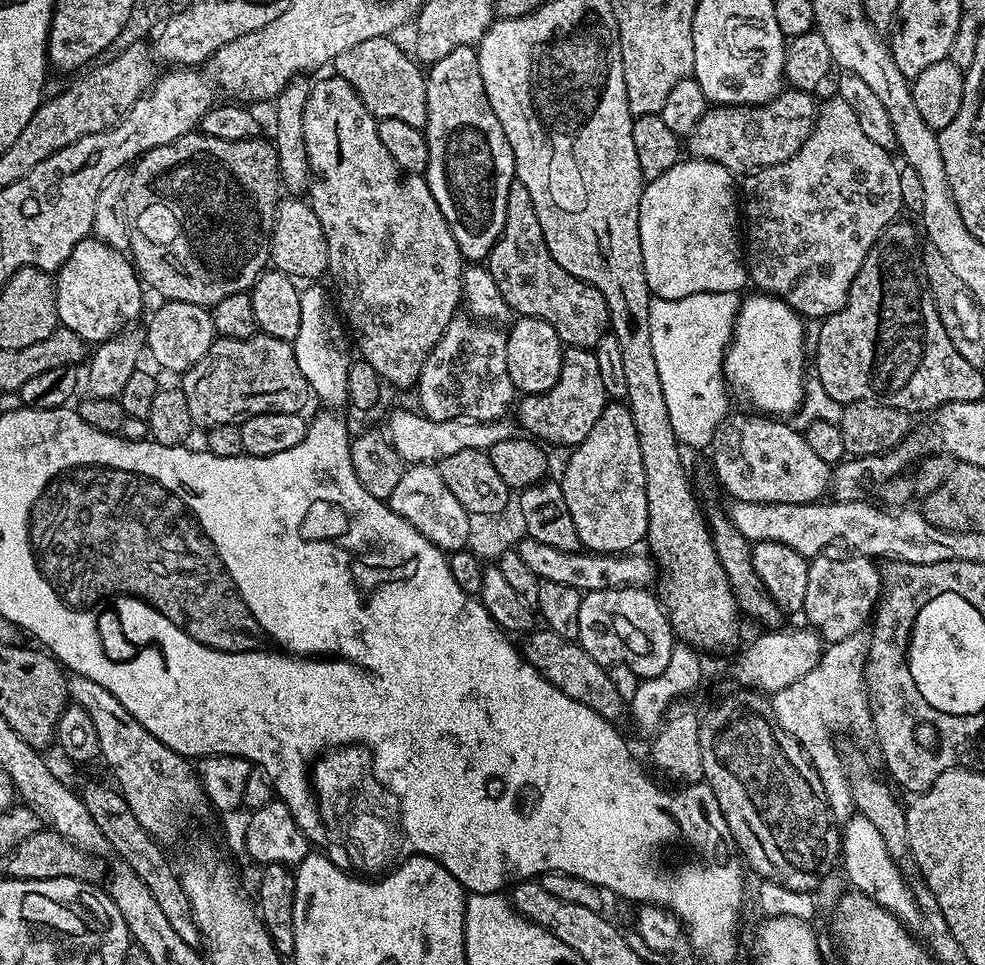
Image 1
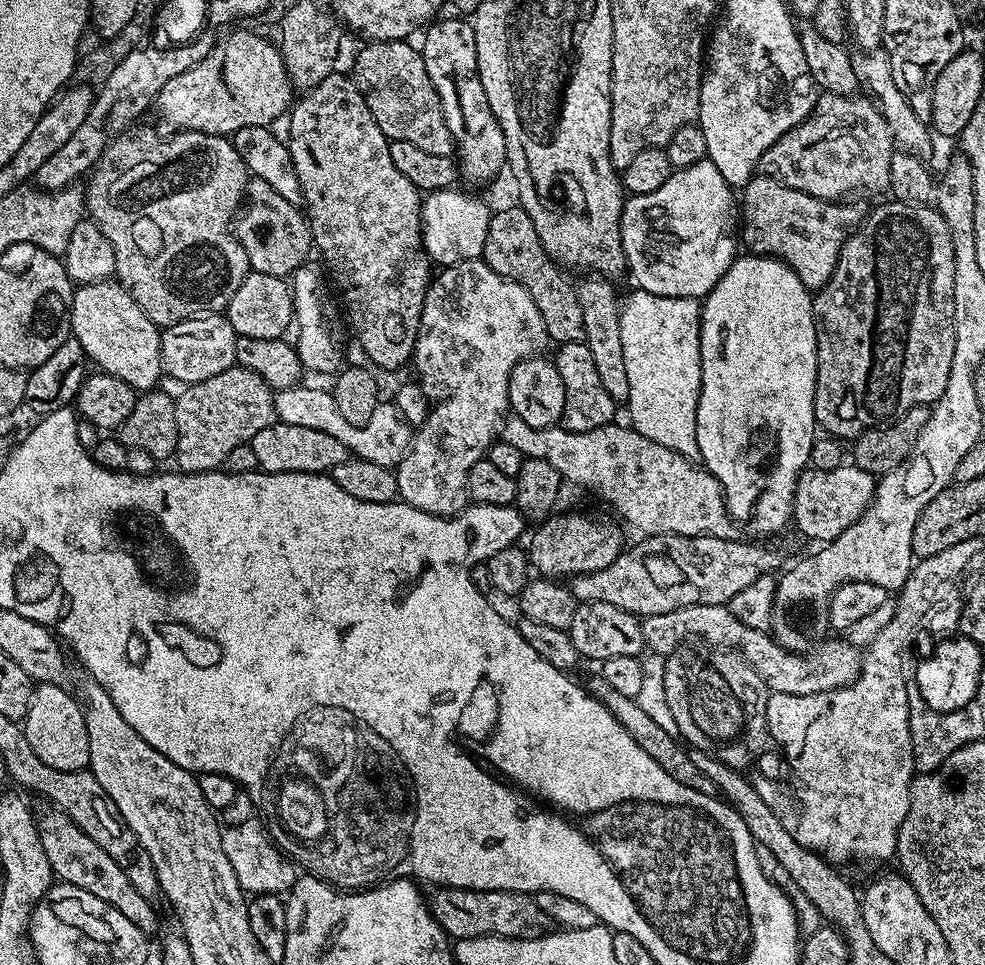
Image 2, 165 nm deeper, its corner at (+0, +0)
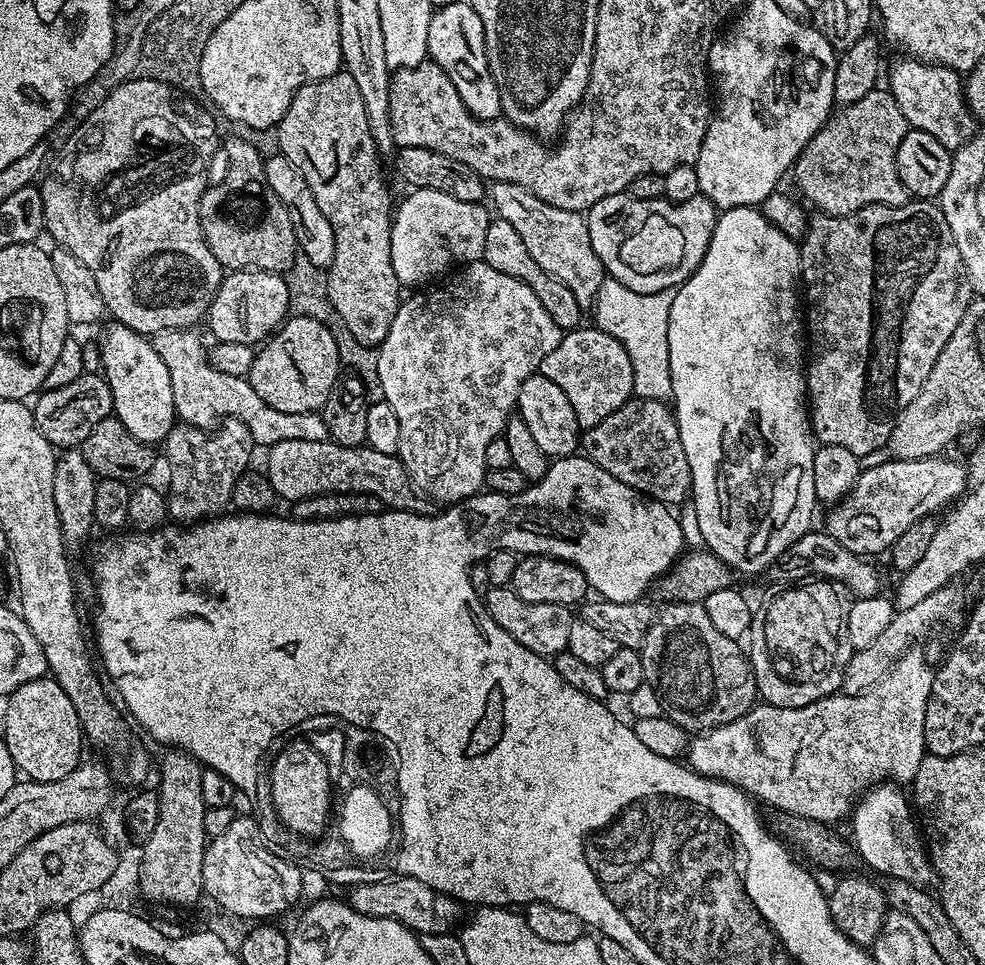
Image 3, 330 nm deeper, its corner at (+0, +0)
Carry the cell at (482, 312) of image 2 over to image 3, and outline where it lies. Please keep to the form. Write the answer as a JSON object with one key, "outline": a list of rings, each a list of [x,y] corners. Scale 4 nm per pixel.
{"outline":[[[483,262],[461,267],[452,278],[453,280],[449,284],[444,284],[441,288],[434,289],[433,292],[420,290],[417,291],[420,292],[417,296],[412,296],[409,300],[407,297],[396,311],[396,317],[386,338],[378,345],[378,378],[382,381],[383,401],[390,404],[400,423],[399,458],[404,464],[404,469],[410,474],[412,483],[420,489],[421,493],[433,501],[441,500],[441,505],[444,506],[463,502],[468,497],[477,495],[484,488],[486,446],[490,446],[490,442],[503,433],[504,426],[508,423],[508,417],[513,415],[516,408],[516,399],[522,382],[526,382],[526,378],[534,375],[539,369],[540,363],[546,358],[546,354],[550,354],[560,345],[562,335],[562,330],[554,322],[554,318],[550,318],[550,314],[546,314],[542,302],[538,302],[534,290],[530,290],[530,286],[518,282],[518,278],[510,278],[510,274],[502,274],[502,270],[494,270],[494,266]]]}

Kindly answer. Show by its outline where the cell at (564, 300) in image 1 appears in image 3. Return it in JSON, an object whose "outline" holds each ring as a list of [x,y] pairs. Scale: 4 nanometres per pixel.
{"outline":[[[499,218],[489,219],[483,263],[494,266],[494,270],[502,270],[502,274],[510,274],[510,278],[518,278],[518,282],[530,286],[530,290],[534,290],[534,294],[538,297],[538,302],[542,302],[546,314],[550,314],[550,318],[554,318],[554,322],[561,330],[581,327],[582,309],[578,298],[574,298],[574,294],[570,294],[570,290],[566,290],[566,286],[562,286],[562,282],[558,282],[558,278],[546,274],[546,270],[542,270],[542,266],[538,266],[538,262],[534,262],[530,250],[526,250],[526,242],[522,242],[518,230],[514,230],[514,226],[510,226],[510,222]]]}

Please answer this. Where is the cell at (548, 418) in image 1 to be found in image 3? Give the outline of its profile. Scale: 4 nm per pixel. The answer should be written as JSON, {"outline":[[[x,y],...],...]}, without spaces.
{"outline":[[[581,326],[565,331],[561,335],[560,345],[550,354],[546,354],[546,358],[540,363],[538,372],[539,375],[550,378],[550,382],[554,382],[554,386],[560,387],[562,394],[566,394],[566,398],[574,410],[574,418],[578,418],[580,427],[584,430],[598,426],[598,422],[610,418],[610,414],[617,412],[634,396],[632,390],[634,366],[630,366],[630,354],[626,354],[626,350],[622,346],[622,342],[618,342],[618,338],[606,334],[601,328],[595,326],[589,326],[589,328]]]}

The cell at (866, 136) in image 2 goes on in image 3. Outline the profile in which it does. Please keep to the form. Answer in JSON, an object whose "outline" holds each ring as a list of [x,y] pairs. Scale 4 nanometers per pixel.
{"outline":[[[877,90],[866,94],[866,98],[858,98],[858,102],[843,105],[828,117],[796,159],[794,177],[800,187],[799,195],[809,205],[817,204],[826,216],[851,216],[873,204],[901,208],[910,197],[898,178],[896,155],[898,142],[909,131],[891,91]]]}

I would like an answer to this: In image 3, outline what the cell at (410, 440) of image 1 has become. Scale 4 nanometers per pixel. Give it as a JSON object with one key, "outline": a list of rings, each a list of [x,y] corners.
{"outline":[[[175,328],[158,332],[154,337],[156,353],[160,355],[162,362],[166,362],[166,370],[170,370],[170,382],[174,386],[174,406],[177,417],[183,423],[208,430],[225,418],[240,420],[250,430],[253,441],[257,445],[264,444],[263,446],[286,442],[290,438],[302,438],[306,442],[329,439],[323,415],[315,412],[282,414],[282,410],[266,406],[266,402],[262,402],[262,398],[254,394],[245,377],[222,374],[222,370],[213,366],[209,349],[206,344],[204,348],[203,342],[194,333],[195,331],[186,328]]]}

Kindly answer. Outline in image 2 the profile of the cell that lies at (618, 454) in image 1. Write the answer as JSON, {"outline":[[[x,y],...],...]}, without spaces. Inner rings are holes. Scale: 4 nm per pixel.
{"outline":[[[553,514],[526,544],[529,565],[544,578],[573,578],[610,566],[626,547],[625,529],[615,519],[595,520],[592,516],[560,516]],[[616,524],[617,525],[616,525]],[[620,528],[621,529],[620,529]],[[566,576],[566,577],[564,577]]]}

